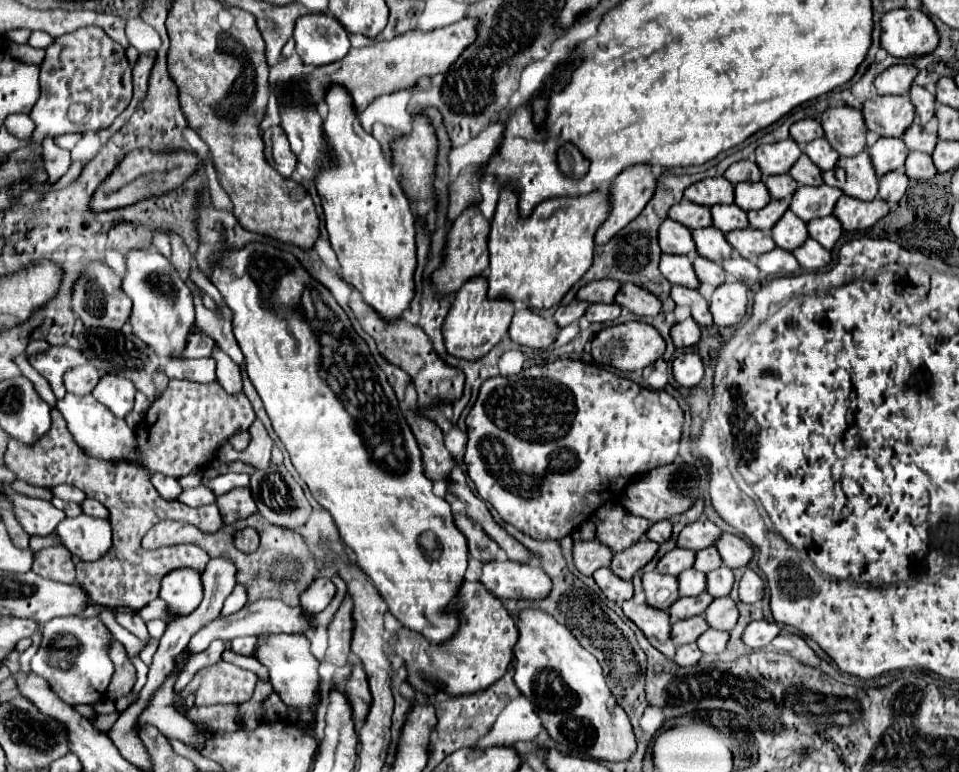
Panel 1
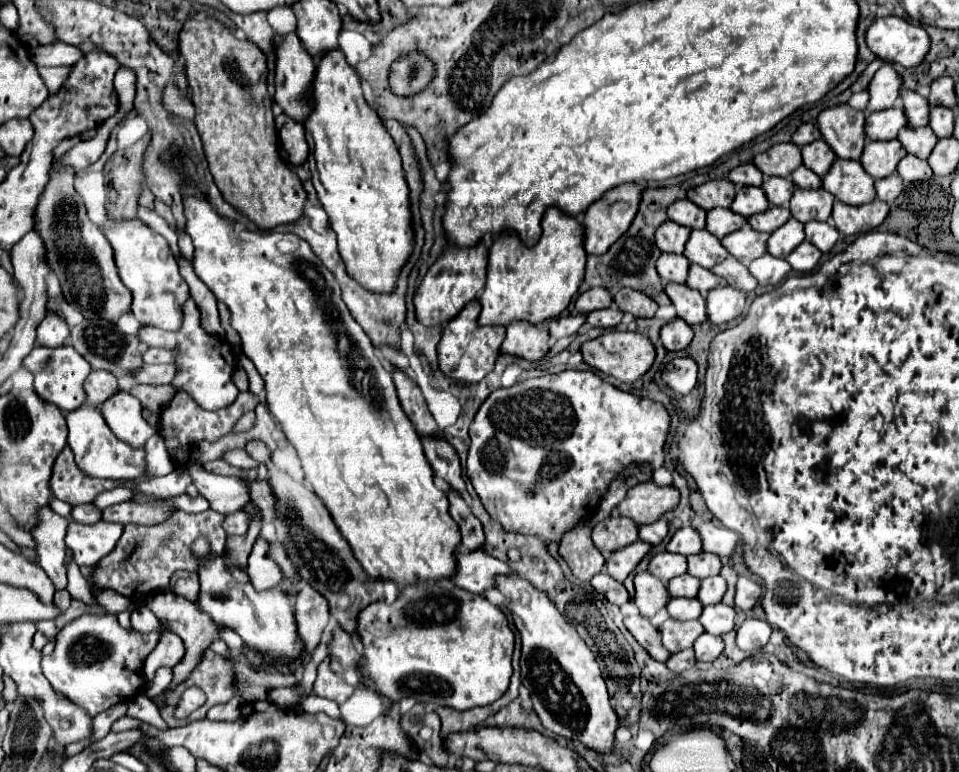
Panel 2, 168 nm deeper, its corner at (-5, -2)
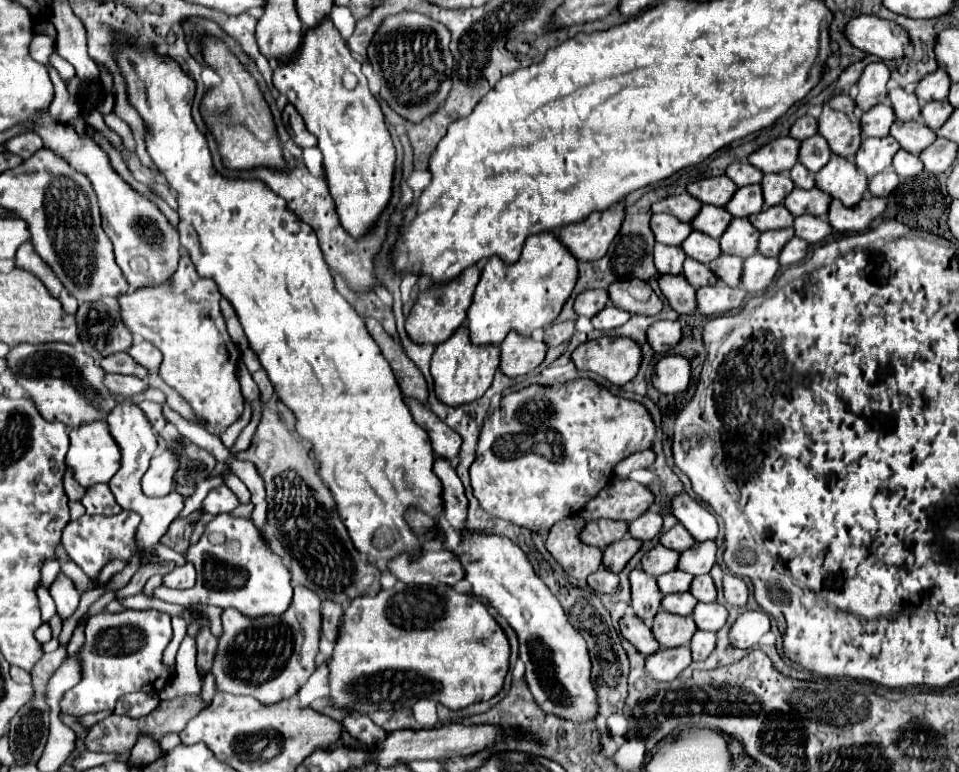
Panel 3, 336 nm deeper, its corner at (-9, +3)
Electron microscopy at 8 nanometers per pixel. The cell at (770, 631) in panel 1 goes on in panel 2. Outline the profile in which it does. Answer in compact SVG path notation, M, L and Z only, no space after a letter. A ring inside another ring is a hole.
M745 619L737 631L737 645L743 651L763 649L771 637L771 625L761 619Z

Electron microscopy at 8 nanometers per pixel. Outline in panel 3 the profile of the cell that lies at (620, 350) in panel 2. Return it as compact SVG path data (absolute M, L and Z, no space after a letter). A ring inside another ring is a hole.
M601 336L577 346L571 360L577 370L587 370L615 386L625 386L639 370L641 350L631 338Z

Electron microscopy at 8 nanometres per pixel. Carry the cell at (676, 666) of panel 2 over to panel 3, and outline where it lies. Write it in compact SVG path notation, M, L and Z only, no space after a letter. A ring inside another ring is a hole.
M687 646L657 650L645 658L645 670L653 680L669 682L675 680L691 664L691 650Z

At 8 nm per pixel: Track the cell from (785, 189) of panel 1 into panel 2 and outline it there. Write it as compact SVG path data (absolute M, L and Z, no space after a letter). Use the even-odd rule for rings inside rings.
M767 177L763 183L763 191L771 205L789 205L789 199L795 191L795 183L789 177Z

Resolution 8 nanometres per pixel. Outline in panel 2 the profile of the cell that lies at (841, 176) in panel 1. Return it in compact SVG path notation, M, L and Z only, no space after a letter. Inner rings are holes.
M835 159L829 173L823 177L823 187L843 203L851 201L873 201L875 199L875 181L859 161Z

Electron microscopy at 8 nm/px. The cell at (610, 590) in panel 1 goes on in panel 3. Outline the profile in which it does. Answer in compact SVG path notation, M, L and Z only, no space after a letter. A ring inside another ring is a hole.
M599 568L597 572L593 572L587 578L587 584L595 590L595 592L603 592L603 594L615 594L615 588L619 586L619 578L617 574L611 574L605 568Z

